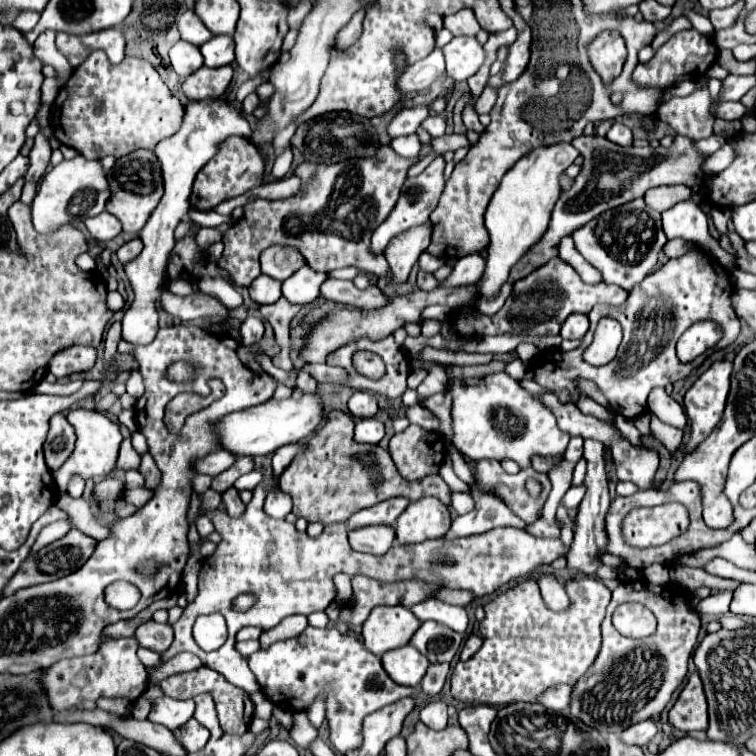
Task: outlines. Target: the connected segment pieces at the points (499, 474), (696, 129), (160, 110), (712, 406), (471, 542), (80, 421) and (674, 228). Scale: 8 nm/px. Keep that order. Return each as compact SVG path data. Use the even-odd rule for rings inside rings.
M480 460L476 462L476 484L482 492L490 492L506 502L516 516L520 516L526 524L532 524L550 492L550 480L544 474L538 474L534 468L526 468L518 474L506 474L500 462L496 460ZM534 478L542 484L542 492L538 498L532 498L526 490L526 480Z
M708 88L696 90L696 94L692 96L662 102L658 116L662 122L668 122L676 130L676 134L690 138L708 138L712 136L714 116L708 112L708 106L702 106L702 102L710 102Z
M96 50L60 88L50 112L50 128L60 144L78 150L84 158L100 160L110 154L120 158L138 148L154 150L160 140L174 136L182 126L184 110L148 60L126 56L116 66Z
M714 362L686 392L684 408L692 428L686 452L694 450L718 426L730 390L730 372L732 362Z
M268 480L260 482L254 490L252 502L246 506L246 512L240 518L230 518L224 508L218 508L212 514L212 522L216 530L222 534L222 542L216 552L206 560L202 560L200 576L198 576L198 594L190 606L184 608L184 614L174 624L174 642L166 654L160 654L160 660L166 662L180 652L196 654L208 668L220 672L228 682L252 694L259 691L248 660L236 650L236 632L244 626L256 626L262 630L274 628L286 616L292 614L312 614L314 608L328 608L336 598L334 576L350 574L350 576L368 576L378 582L398 582L398 580L420 580L430 582L444 588L460 588L468 590L474 596L494 594L502 586L508 586L512 580L522 582L538 572L540 566L554 562L558 556L568 550L562 546L560 538L534 538L520 528L494 528L484 534L474 534L466 538L436 538L420 544L394 544L384 556L360 554L350 548L346 526L330 524L324 526L322 534L312 538L306 532L298 532L294 524L286 520L270 518L264 512L264 494L270 484ZM242 592L254 592L256 604L248 612L234 612L232 600ZM220 612L228 624L228 640L214 652L204 652L192 638L194 620L200 614Z
M74 408L74 410L68 412L66 418L76 430L76 448L70 454L70 458L64 462L64 466L52 474L56 488L62 490L62 492L66 490L66 484L68 484L70 476L74 476L74 474L80 474L84 480L88 480L88 478L98 480L98 478L108 476L116 468L118 448L120 448L120 442L122 442L122 434L120 434L118 422L110 420L102 412L86 410L86 408Z
M694 192L686 202L680 202L662 212L662 230L666 238L684 238L688 242L699 242L720 264L727 268L734 267L735 257L722 249L719 240L709 234L708 215L700 210L700 202L702 194Z

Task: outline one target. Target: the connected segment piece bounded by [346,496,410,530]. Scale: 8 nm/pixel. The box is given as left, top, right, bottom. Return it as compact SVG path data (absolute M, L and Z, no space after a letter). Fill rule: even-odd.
M390 498L384 500L376 506L364 508L358 514L352 514L350 520L346 522L346 526L350 530L354 528L362 528L362 526L374 526L374 524L386 524L386 526L396 526L396 518L406 510L406 506L410 504L408 498Z

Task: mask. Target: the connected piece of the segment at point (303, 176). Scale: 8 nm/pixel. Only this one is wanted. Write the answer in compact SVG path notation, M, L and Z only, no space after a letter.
M450 134L450 136L432 138L430 144L422 144L420 154L414 156L414 158L402 158L390 146L380 146L376 150L376 156L380 156L380 158L376 158L376 156L372 156L372 158L352 158L352 160L344 160L344 162L336 162L336 164L302 162L294 170L294 176L298 176L302 180L298 194L294 194L294 198L284 198L284 200L254 200L254 202L248 202L244 206L244 216L238 222L234 222L230 226L230 230L222 236L224 252L218 260L218 264L222 266L222 270L226 270L234 278L236 286L250 286L252 280L260 276L260 262L258 262L260 252L266 250L272 244L288 244L288 246L298 248L300 254L306 258L308 266L314 268L316 272L328 274L336 268L358 266L360 270L368 270L368 272L374 272L376 276L384 278L390 268L388 268L386 258L378 258L378 254L370 254L370 236L392 212L392 208L394 208L394 204L400 196L400 188L406 180L406 172L416 162L420 162L424 156L428 156L430 152L444 154L446 150L458 150L462 146L466 146L466 148L470 146L466 134Z

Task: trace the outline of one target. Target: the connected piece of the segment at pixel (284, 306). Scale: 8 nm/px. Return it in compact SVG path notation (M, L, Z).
M280 298L278 302L268 304L268 306L260 306L262 318L266 318L272 324L272 328L276 332L276 342L282 348L288 348L288 324L300 310L302 310L302 306L290 304L286 298Z

